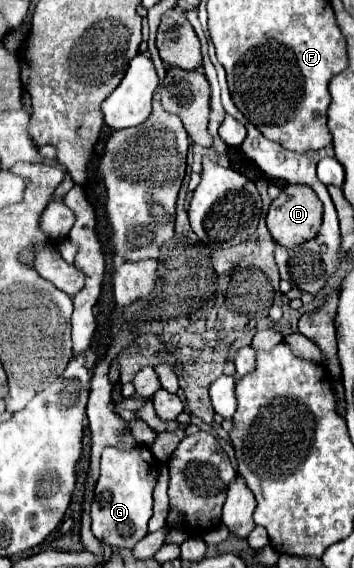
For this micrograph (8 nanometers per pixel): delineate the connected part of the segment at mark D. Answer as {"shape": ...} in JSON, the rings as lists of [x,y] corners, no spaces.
{"shape":[[[285,184],[285,188],[279,192],[279,196],[271,202],[267,212],[267,228],[273,236],[273,240],[281,246],[297,246],[303,240],[309,240],[319,232],[323,216],[323,206],[319,204],[319,198],[309,186],[303,184]]]}

